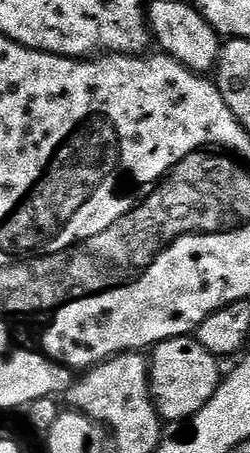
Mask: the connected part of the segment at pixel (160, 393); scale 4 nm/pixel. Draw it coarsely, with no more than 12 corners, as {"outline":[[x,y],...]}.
{"outline":[[197,337],[148,358],[163,423],[196,416],[218,390],[219,359]]}

